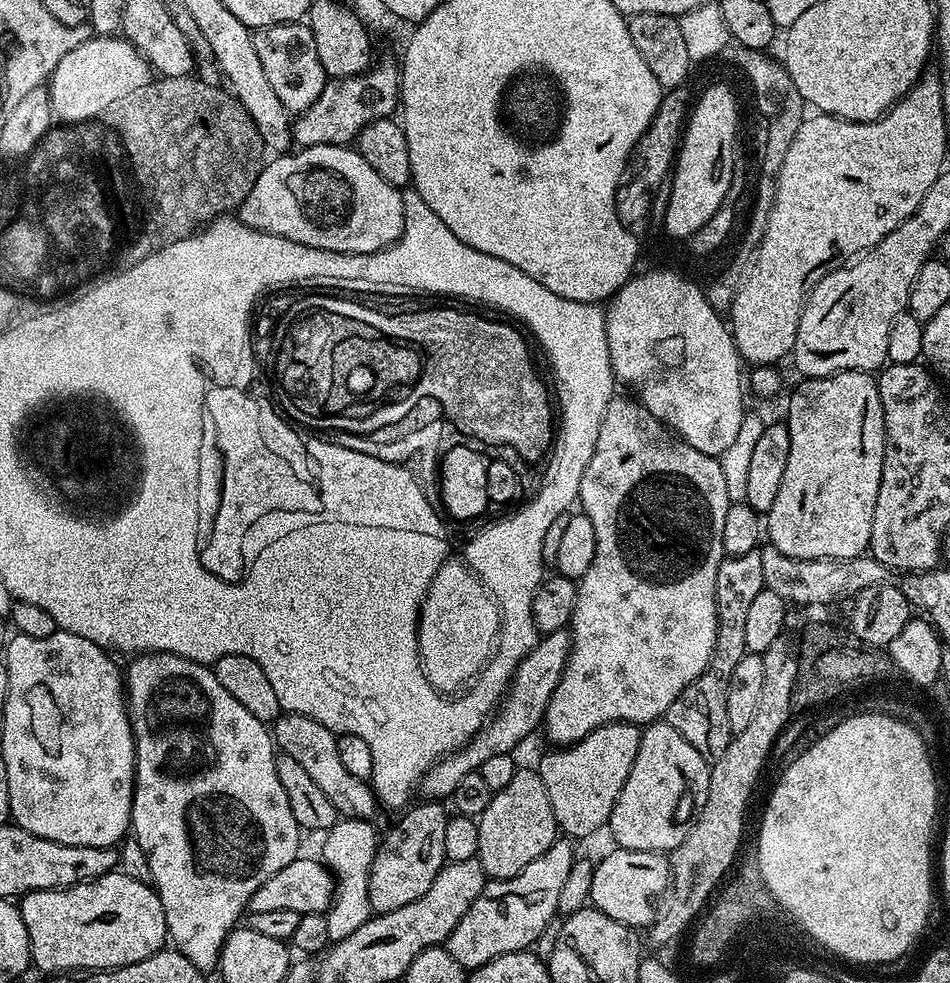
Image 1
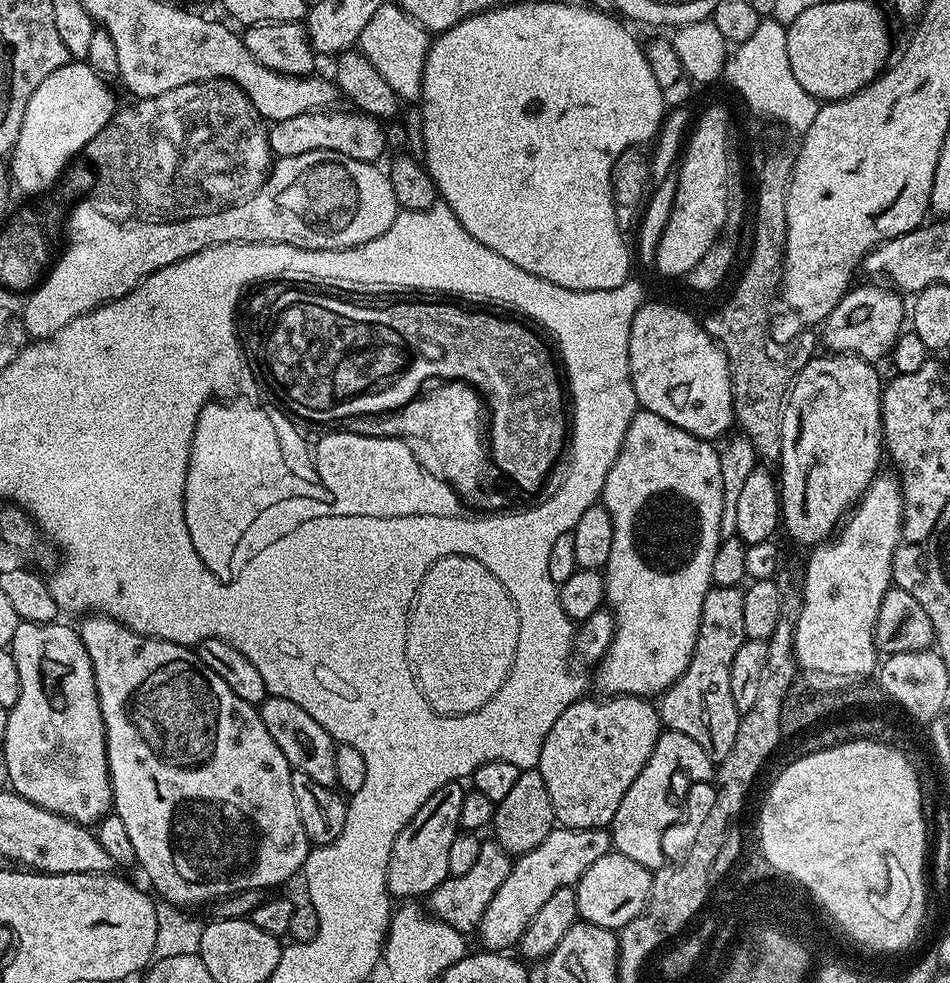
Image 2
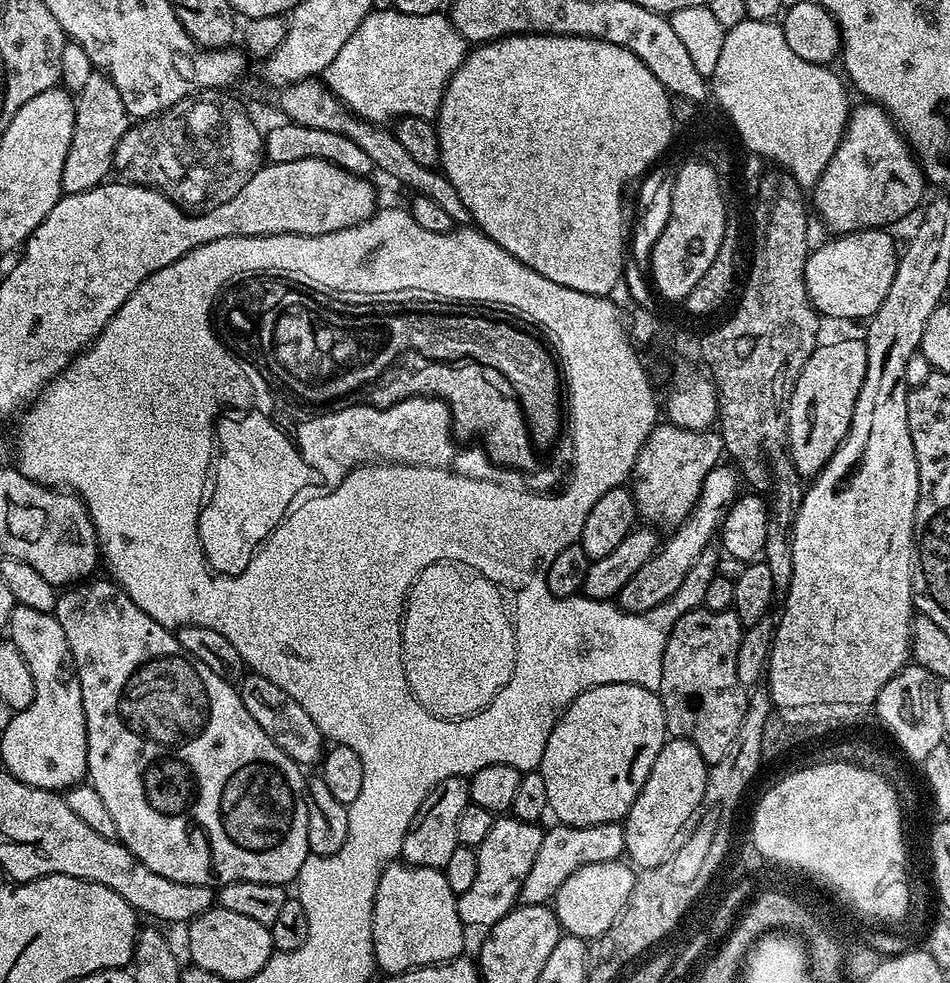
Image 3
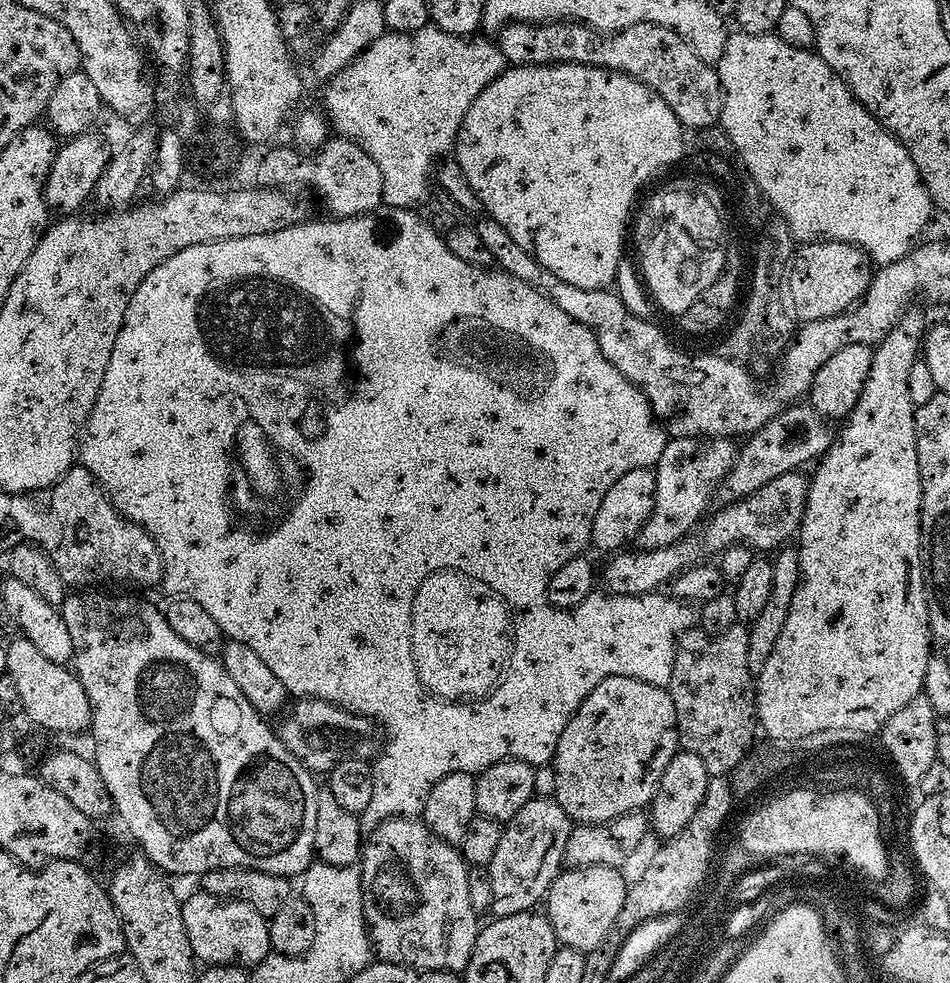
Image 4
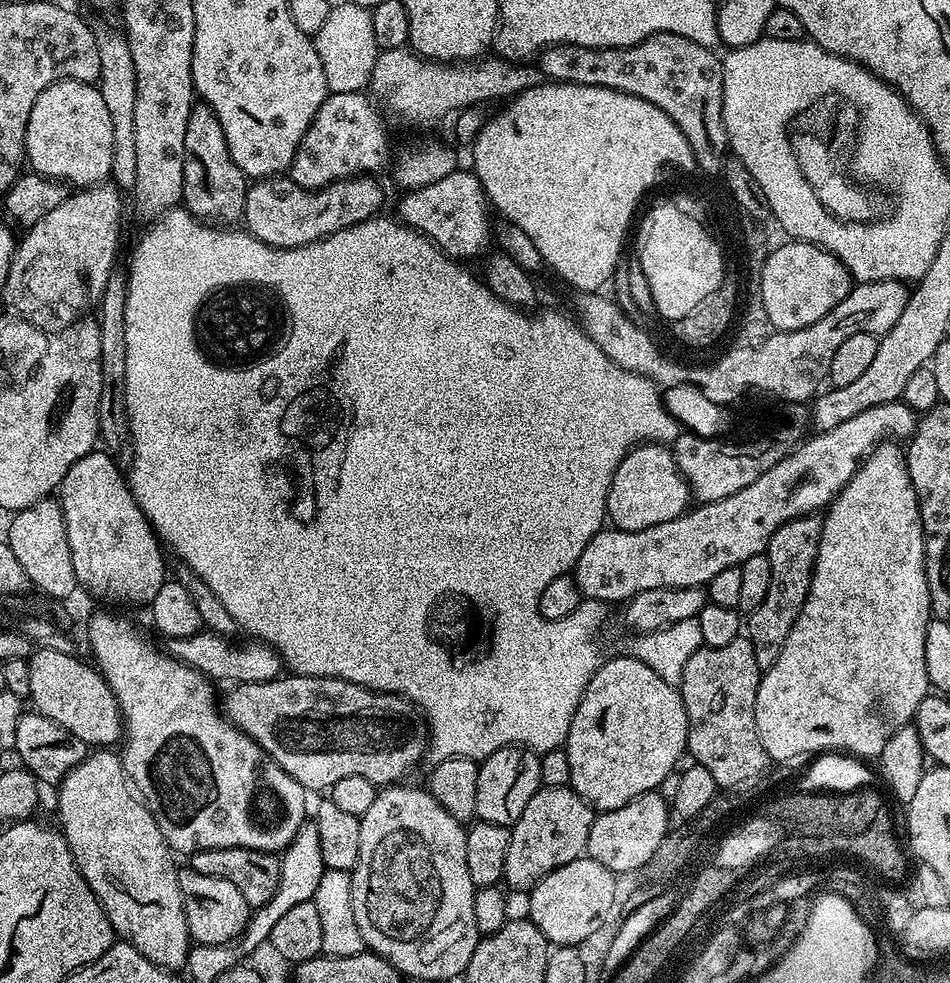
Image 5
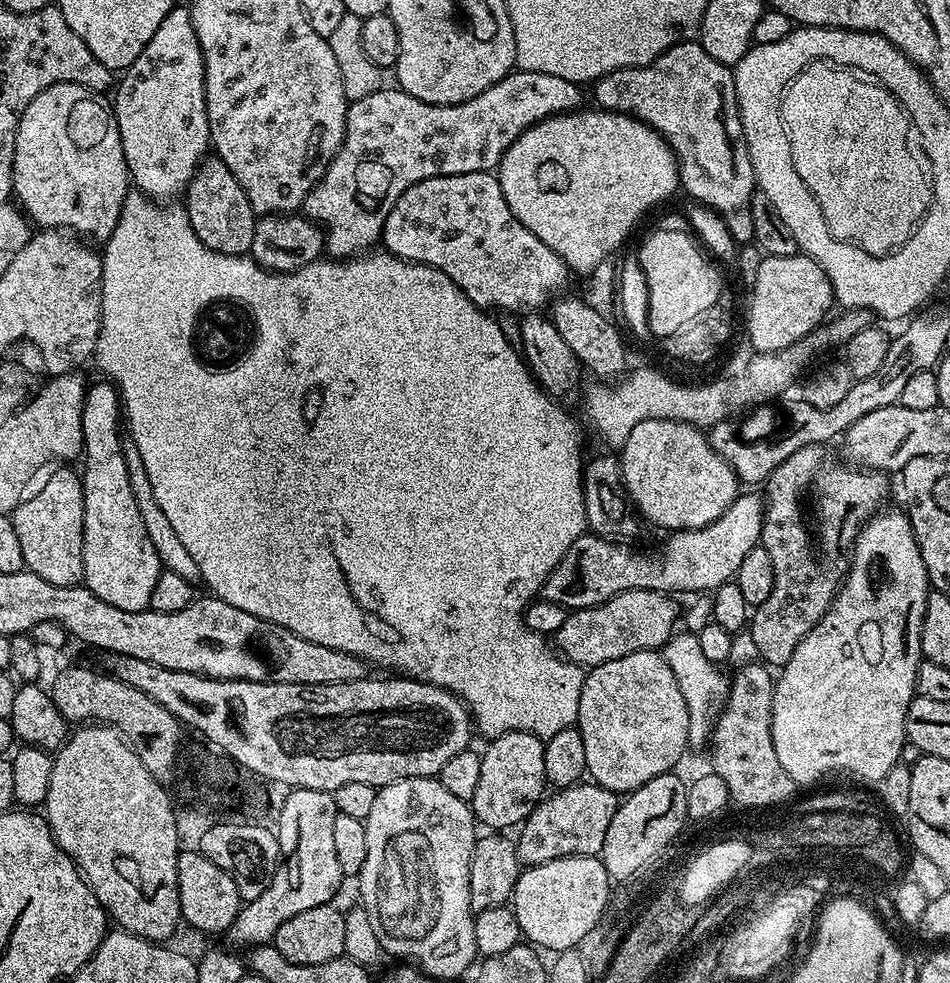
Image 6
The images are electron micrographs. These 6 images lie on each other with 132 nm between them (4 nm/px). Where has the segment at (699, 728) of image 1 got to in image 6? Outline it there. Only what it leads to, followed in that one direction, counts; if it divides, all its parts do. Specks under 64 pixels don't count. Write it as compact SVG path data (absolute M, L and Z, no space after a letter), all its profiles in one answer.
M753 662L735 669L736 677L731 677L728 686L728 700L720 711L710 735L710 749L712 748L711 771L726 782L728 799L733 805L741 804L744 808L756 808L755 810L772 810L784 803L798 792L798 785L782 770L782 762L778 762L778 753L774 751L774 738L770 730L772 721L772 690L774 676L763 663Z

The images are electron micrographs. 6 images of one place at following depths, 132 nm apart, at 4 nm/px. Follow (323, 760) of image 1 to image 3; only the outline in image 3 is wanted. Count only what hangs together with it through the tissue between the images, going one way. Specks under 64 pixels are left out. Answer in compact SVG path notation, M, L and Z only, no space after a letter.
M248 674L239 681L238 691L242 706L250 710L250 718L254 718L254 722L258 722L258 726L262 726L262 730L266 730L270 738L274 738L278 750L285 752L294 763L301 766L316 766L323 761L326 751L323 734L318 726L314 726L314 718L310 718L310 714L306 714L306 710L302 710L302 706L298 706L298 702L294 702L294 698L286 694L286 690L282 690L282 686L270 682L270 678Z

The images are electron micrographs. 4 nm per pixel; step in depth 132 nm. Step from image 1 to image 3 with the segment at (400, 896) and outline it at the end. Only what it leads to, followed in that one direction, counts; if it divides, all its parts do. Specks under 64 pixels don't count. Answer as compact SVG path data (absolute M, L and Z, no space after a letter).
M451 776L438 782L434 790L426 794L422 806L418 806L418 814L414 814L414 822L410 822L402 838L400 856L403 863L442 870L458 846L458 818L468 803L468 780L465 777Z

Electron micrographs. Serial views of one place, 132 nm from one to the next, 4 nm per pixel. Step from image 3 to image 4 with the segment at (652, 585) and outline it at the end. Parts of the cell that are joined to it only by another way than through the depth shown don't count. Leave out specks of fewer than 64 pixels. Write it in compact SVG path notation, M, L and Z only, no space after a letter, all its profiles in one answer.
M796 402L785 408L739 445L736 460L718 489L719 499L722 498L721 501L724 502L741 500L754 494L754 490L766 486L770 478L778 478L778 474L803 469L805 467L803 464L811 465L817 458L823 456L832 444L834 428L832 432L831 427L833 428L833 425L821 416L811 403Z

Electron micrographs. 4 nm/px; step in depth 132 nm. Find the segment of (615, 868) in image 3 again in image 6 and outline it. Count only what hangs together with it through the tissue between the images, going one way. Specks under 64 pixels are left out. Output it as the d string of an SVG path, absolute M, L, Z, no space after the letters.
M563 856L554 862L525 867L514 886L510 901L523 939L537 949L549 948L552 954L576 948L585 934L597 930L600 915L608 904L608 884L610 885L610 877L599 856Z

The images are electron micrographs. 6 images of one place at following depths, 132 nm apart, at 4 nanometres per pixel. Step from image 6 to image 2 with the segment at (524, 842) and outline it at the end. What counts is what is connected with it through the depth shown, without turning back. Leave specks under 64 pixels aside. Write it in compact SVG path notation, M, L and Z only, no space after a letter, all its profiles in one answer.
M485 839L478 850L478 862L474 862L474 867L466 874L449 876L443 880L427 897L427 911L436 919L454 926L454 930L465 934L475 933L479 929L482 914L486 914L486 906L490 906L490 898L494 898L494 894L498 894L498 886L506 882L506 874L510 874L513 863L513 857L502 850L495 839Z

